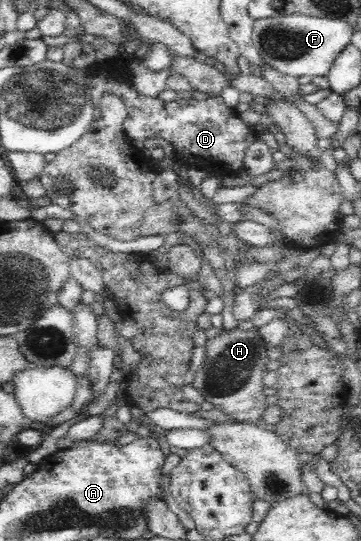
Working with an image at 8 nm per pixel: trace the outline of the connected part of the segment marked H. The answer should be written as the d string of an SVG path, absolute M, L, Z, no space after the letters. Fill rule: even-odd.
M253 326L252 329L244 331L240 328L233 328L225 334L221 333L215 338L208 339L208 342L204 346L206 349L206 358L202 367L196 372L192 385L196 387L204 396L205 400L215 404L215 407L229 415L231 419L236 419L238 422L263 424L261 417L265 413L265 408L268 407L265 404L267 395L263 392L266 388L266 376L265 365L271 361L271 352L267 349L267 344L261 338L258 328Z

